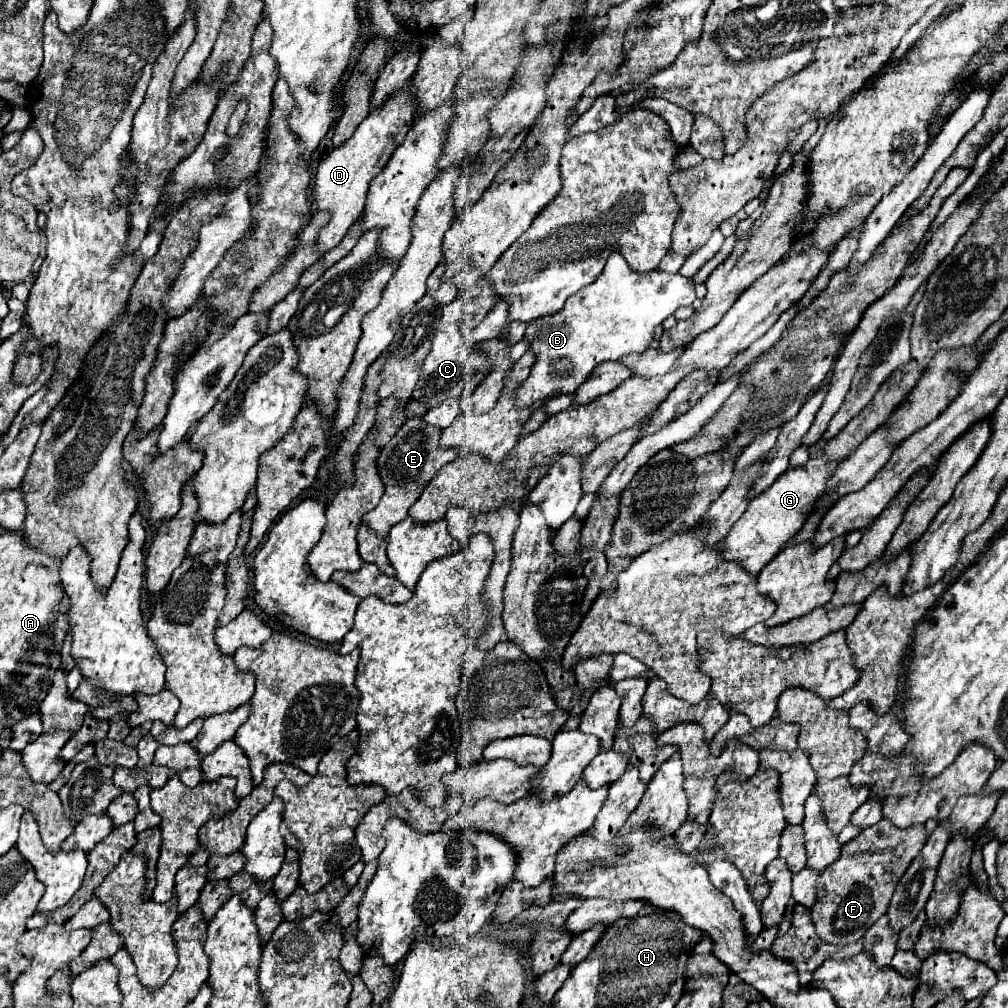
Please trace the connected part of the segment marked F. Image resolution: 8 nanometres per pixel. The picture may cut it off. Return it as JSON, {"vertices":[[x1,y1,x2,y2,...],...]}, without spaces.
{"vertices":[[882,819,864,829,858,837,842,845,838,861,828,865,818,881,818,901,812,907,816,933,836,945,848,945,864,937,864,933,888,911,892,893,906,873,912,859,926,845,928,833,924,825,898,829,892,821]]}

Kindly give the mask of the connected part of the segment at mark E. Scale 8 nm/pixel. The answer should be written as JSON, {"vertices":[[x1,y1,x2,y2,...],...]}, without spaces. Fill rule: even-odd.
{"vertices":[[410,417,402,425,402,429,392,437,392,441,380,451,378,469,384,479,386,491,380,503,370,513,364,515,366,517,364,523,368,523,368,527,374,529,378,537,386,537,396,523,404,521,408,509,420,497,430,479,440,471,442,465,450,463,458,455,458,449,440,449,440,437,442,437,440,427,426,423,422,417]]}

